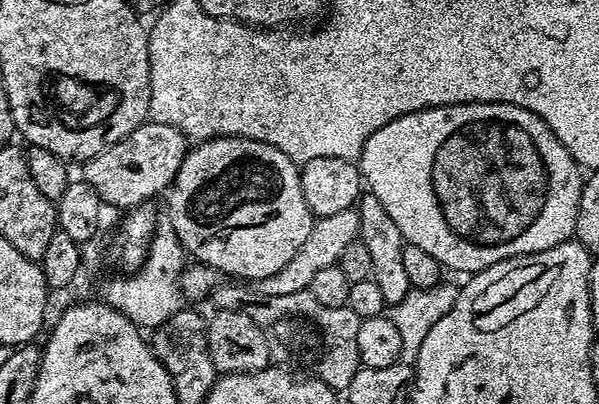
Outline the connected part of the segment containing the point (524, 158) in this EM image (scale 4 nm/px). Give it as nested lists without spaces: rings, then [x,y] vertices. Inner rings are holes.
[[[447,104],[437,108],[423,108],[417,112],[406,114],[402,118],[394,118],[382,126],[382,130],[374,130],[361,150],[358,163],[360,174],[367,191],[374,193],[378,202],[386,206],[390,218],[398,226],[405,241],[414,246],[422,246],[426,254],[434,254],[434,258],[445,269],[453,268],[463,274],[475,274],[494,266],[494,262],[502,262],[511,256],[525,256],[542,250],[550,250],[550,246],[558,246],[564,240],[573,239],[576,231],[576,215],[580,209],[581,177],[576,177],[578,165],[572,155],[558,142],[558,138],[530,110],[519,108],[513,104]]]

